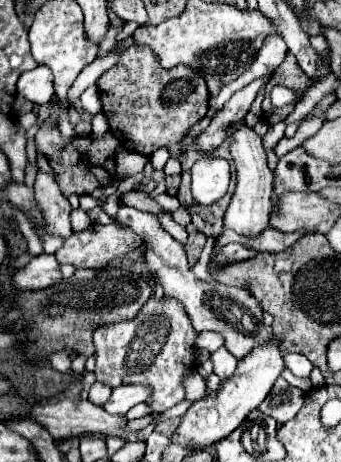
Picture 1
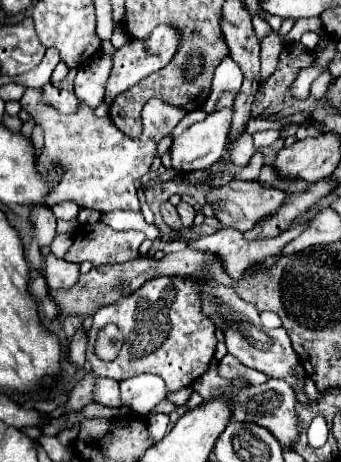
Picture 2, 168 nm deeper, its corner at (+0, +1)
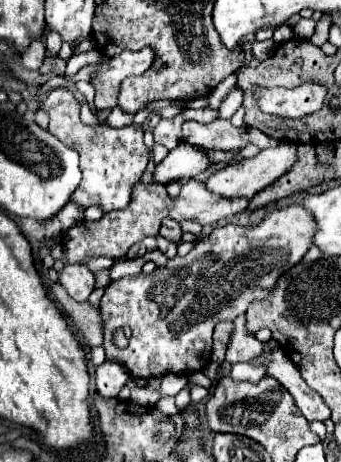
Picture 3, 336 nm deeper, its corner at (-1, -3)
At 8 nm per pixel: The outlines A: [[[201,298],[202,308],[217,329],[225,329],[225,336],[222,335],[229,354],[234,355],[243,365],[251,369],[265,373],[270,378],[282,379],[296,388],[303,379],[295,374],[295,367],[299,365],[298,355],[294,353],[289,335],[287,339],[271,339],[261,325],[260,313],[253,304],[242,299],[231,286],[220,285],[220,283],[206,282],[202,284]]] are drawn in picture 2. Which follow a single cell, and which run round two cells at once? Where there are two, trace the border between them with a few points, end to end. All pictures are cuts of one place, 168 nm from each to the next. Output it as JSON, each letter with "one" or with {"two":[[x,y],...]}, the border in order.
{"A":"one"}

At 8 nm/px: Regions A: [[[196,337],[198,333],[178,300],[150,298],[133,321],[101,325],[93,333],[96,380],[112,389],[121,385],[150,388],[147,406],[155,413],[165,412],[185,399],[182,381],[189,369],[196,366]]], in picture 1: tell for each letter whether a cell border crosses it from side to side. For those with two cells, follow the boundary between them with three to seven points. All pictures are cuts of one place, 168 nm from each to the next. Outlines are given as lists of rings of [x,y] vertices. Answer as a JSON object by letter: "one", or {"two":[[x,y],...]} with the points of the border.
{"A":"one"}

